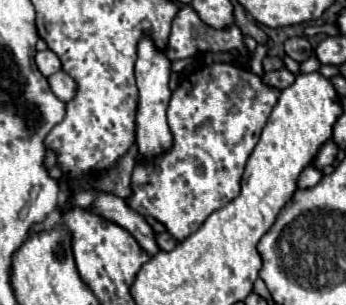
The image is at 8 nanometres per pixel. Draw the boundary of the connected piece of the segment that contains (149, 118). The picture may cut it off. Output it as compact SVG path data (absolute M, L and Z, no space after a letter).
M143 36L137 44L137 64L135 64L135 78L139 88L139 106L137 106L137 146L139 154L161 154L163 150L171 148L171 130L167 124L167 104L171 98L169 90L169 72L171 62L169 58L155 46L151 36Z

